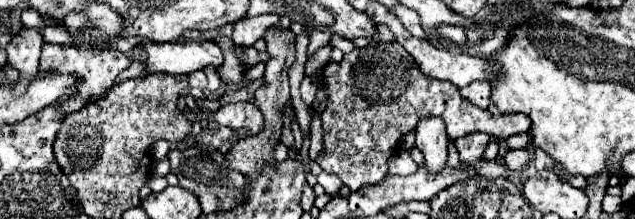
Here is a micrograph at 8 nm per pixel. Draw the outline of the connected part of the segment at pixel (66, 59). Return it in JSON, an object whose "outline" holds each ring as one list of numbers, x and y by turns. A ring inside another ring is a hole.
{"outline":[[47,43,41,53,39,61,39,71,41,73,67,73,67,75,77,75,79,81,75,83,75,93,81,99,89,99,91,95,105,95,113,85,115,79,119,77,121,71,125,71,131,65,131,57,125,55,123,51,111,49,111,51,83,51,73,45,51,45]]}

